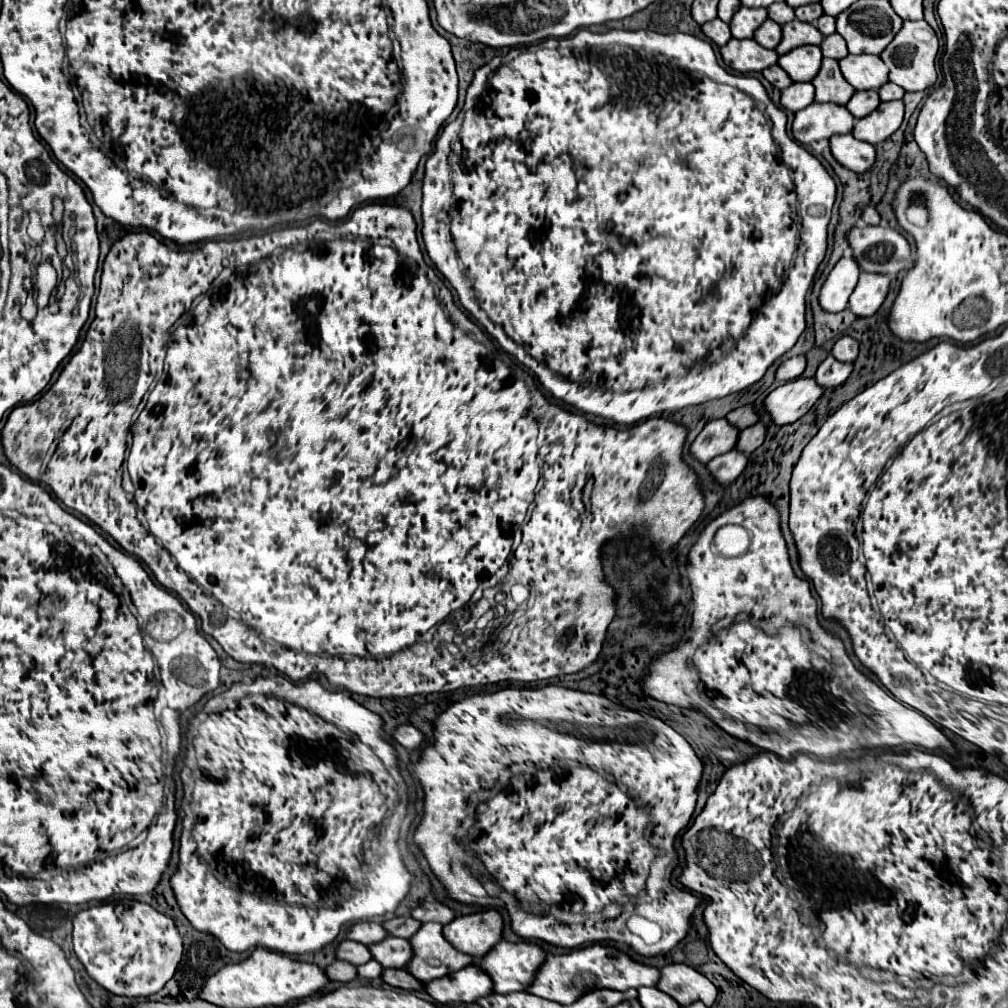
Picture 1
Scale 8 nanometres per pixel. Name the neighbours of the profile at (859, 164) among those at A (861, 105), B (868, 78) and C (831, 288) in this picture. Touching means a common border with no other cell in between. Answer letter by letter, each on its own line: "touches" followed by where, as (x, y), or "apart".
A: apart
B: apart
C: apart

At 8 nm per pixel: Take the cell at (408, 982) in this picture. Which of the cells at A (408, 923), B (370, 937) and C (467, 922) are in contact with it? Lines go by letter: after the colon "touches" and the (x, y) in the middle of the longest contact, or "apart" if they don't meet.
A: apart
B: apart
C: apart

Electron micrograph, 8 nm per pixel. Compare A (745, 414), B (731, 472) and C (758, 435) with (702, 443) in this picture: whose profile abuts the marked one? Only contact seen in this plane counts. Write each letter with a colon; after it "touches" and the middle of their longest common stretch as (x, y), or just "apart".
A: touches (731, 424)
B: touches (720, 454)
C: touches (736, 438)

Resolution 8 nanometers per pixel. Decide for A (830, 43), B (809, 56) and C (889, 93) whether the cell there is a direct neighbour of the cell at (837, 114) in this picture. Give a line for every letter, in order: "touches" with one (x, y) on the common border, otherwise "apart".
A: apart
B: apart
C: apart

